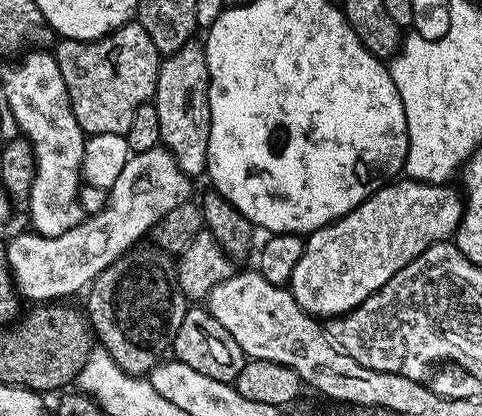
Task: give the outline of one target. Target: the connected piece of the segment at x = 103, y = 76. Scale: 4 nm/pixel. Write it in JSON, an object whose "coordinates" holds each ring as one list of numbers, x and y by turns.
{"coordinates":[[129,22,109,32,100,40,66,40,54,48,58,66,62,70,62,78,66,82,68,97,74,110,74,118,78,118,80,129,88,136,98,134,125,135,134,121,139,107,147,105,155,97,156,83,162,63,162,53,156,49,148,31,138,22]]}

